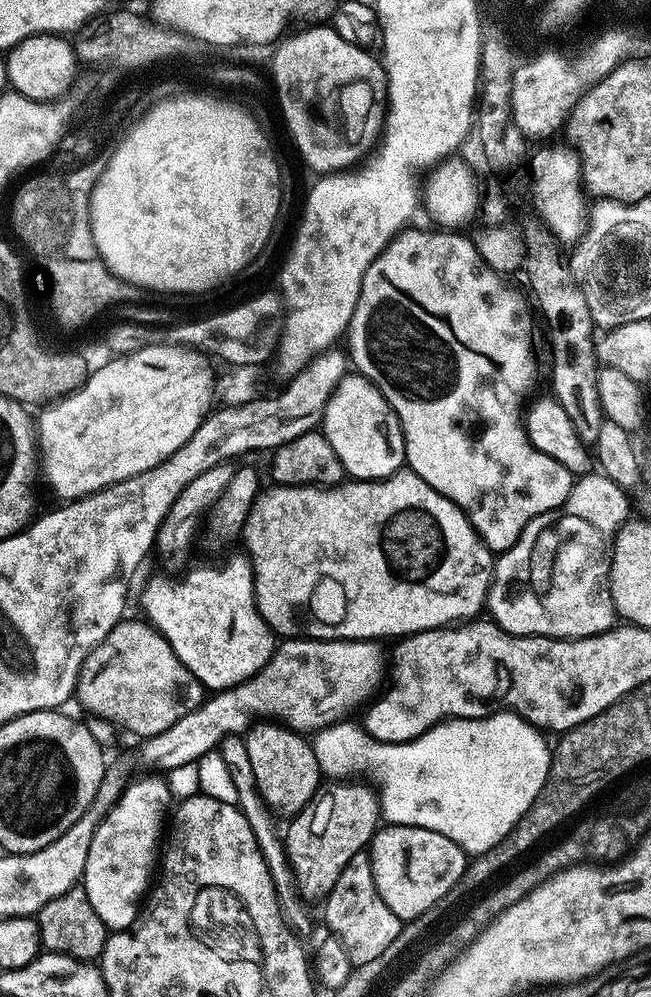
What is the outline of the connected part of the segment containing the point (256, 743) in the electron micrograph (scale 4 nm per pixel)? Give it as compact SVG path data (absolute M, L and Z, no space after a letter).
M260 722L247 733L244 745L250 758L250 770L254 770L256 789L265 805L277 817L298 815L321 787L322 773L311 743L291 728L275 722Z

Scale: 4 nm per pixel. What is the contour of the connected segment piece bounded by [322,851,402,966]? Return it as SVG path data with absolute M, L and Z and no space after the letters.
M367 851L354 854L354 858L346 862L346 870L338 874L338 882L334 882L334 890L330 890L322 907L324 920L328 923L327 931L342 942L353 966L374 961L390 942L399 938L402 922L394 910L382 902L382 894L378 894L374 886Z

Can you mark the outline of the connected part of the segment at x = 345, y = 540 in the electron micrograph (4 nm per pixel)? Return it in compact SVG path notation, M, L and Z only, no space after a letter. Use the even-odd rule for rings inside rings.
M401 470L385 480L353 480L331 486L306 484L281 484L265 487L252 504L250 514L242 529L242 541L252 561L252 581L256 595L256 609L264 621L280 638L303 638L305 640L375 640L384 642L387 636L403 638L415 632L443 628L457 622L467 622L481 615L488 602L488 588L492 585L494 553L483 538L474 530L466 514L450 498L438 494L434 486L422 482L418 474Z

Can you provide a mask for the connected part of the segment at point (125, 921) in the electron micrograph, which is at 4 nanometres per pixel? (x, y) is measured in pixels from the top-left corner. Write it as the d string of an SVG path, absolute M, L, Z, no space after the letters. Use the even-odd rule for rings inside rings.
M152 778L140 779L144 780L134 781L129 788L125 787L116 797L116 802L106 814L106 818L98 826L98 830L94 830L94 839L90 842L90 854L86 854L82 887L86 890L86 898L90 898L90 906L94 906L98 918L102 918L102 922L110 930L128 928L136 920L142 907L142 901L149 891L150 881L154 876L154 865L158 860L156 843L159 840L161 843L160 827L163 824L165 827L166 824L164 804L170 803L169 805L171 805L173 803L172 792L168 789L166 781L148 780Z

